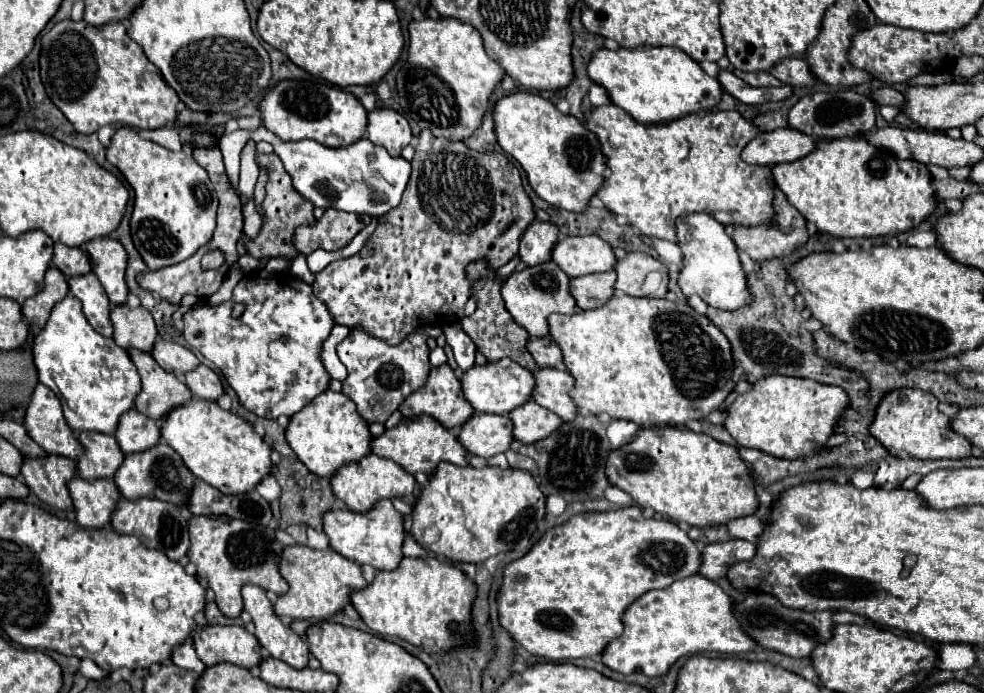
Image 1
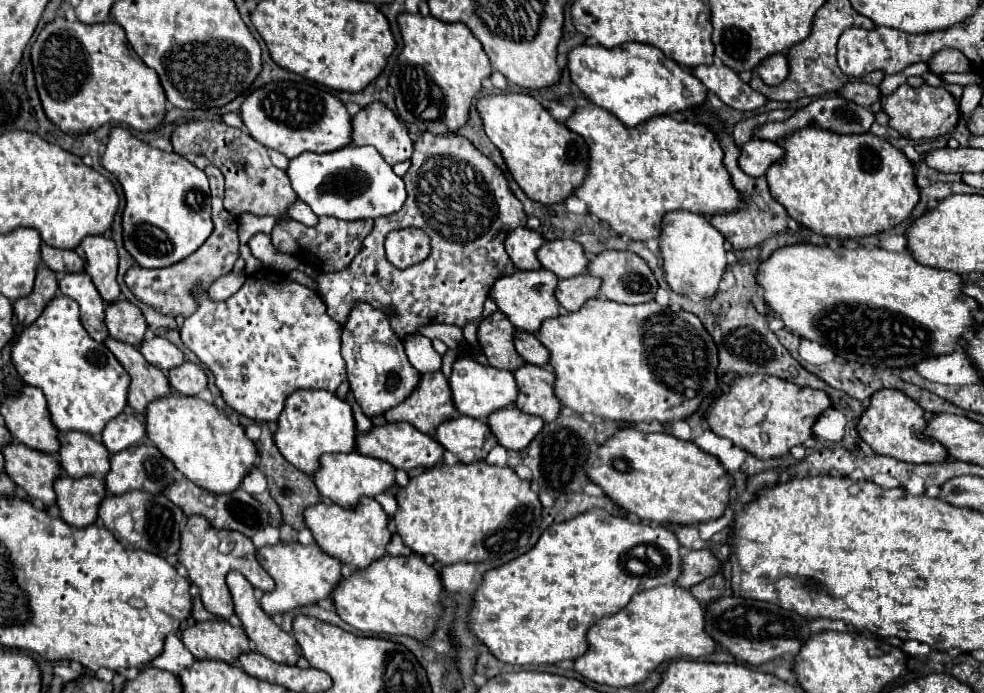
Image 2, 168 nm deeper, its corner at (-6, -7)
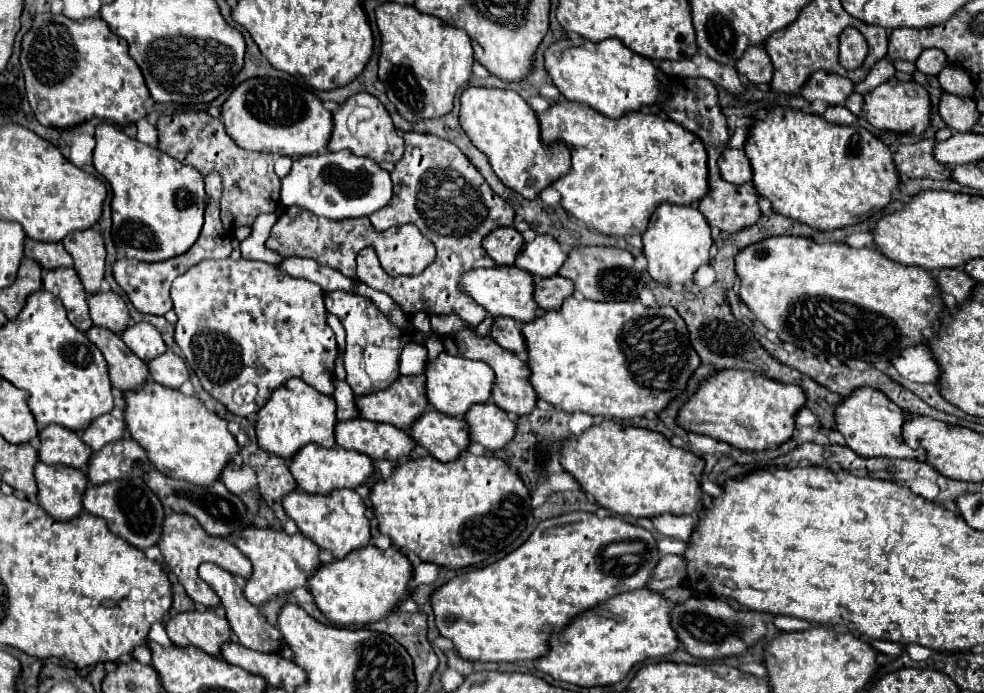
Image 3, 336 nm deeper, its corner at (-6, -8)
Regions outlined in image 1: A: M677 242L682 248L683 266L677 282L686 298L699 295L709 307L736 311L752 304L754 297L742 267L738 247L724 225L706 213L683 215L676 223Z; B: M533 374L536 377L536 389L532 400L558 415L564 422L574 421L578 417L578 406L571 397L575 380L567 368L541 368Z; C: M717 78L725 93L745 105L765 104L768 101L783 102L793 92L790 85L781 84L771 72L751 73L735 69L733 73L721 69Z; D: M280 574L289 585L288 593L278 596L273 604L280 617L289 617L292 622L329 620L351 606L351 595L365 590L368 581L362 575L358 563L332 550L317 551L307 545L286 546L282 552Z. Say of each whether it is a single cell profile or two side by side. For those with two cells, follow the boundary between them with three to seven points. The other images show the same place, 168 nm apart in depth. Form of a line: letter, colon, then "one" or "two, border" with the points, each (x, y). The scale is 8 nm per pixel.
A: one
B: one
C: two, border (734, 74), (752, 86), (775, 86), (780, 84)
D: one

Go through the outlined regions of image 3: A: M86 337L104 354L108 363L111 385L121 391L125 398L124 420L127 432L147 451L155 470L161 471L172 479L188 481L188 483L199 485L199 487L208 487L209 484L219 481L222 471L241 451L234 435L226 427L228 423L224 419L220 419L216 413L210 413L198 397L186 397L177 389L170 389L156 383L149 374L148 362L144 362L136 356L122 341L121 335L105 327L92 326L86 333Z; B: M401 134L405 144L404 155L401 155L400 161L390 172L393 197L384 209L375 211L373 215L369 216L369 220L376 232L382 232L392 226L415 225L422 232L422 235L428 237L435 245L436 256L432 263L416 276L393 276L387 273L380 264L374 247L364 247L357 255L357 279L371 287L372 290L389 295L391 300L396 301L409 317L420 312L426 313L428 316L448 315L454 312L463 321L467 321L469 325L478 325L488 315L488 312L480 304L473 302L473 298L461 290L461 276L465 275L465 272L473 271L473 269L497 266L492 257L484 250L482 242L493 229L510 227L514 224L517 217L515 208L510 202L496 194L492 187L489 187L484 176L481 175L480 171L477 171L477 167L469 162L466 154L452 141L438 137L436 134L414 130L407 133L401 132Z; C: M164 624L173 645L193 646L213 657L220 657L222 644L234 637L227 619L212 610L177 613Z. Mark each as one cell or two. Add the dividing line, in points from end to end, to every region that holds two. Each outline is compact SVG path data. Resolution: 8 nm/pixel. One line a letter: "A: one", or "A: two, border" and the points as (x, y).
A: two, border (150, 378), (138, 388), (123, 394)
B: one
C: one

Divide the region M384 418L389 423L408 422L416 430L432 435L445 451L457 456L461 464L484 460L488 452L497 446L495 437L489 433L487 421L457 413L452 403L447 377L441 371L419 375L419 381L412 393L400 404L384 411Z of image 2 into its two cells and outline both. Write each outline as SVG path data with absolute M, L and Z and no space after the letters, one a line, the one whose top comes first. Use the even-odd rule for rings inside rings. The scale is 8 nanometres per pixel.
M441 371L419 375L412 393L400 404L384 411L387 422L408 422L416 430L432 436L440 423L457 415L447 377Z
M459 414L440 423L433 437L445 451L457 456L461 464L484 460L497 446L487 421Z

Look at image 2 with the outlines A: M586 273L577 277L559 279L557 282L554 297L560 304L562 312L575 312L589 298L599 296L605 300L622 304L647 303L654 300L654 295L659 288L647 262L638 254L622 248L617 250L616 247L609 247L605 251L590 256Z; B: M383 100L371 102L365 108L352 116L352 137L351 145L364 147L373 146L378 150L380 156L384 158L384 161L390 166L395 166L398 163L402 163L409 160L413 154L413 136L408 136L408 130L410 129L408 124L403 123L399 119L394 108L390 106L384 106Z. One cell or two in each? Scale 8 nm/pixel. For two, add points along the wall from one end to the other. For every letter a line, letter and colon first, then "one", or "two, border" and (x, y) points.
A: two, border (587, 273), (600, 281), (598, 288), (600, 295)
B: one

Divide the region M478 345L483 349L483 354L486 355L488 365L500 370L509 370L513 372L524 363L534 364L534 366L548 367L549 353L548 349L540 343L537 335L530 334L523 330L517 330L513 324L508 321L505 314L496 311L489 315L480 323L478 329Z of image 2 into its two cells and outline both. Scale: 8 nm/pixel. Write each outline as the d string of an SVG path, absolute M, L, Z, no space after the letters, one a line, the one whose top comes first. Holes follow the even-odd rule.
M499 311L489 315L489 318L480 323L478 345L482 347L488 365L510 372L524 366L523 358L517 354L513 345L513 334L516 330L505 314Z
M516 330L513 334L513 345L517 354L523 358L524 363L548 367L548 349L540 343L537 335L523 330Z

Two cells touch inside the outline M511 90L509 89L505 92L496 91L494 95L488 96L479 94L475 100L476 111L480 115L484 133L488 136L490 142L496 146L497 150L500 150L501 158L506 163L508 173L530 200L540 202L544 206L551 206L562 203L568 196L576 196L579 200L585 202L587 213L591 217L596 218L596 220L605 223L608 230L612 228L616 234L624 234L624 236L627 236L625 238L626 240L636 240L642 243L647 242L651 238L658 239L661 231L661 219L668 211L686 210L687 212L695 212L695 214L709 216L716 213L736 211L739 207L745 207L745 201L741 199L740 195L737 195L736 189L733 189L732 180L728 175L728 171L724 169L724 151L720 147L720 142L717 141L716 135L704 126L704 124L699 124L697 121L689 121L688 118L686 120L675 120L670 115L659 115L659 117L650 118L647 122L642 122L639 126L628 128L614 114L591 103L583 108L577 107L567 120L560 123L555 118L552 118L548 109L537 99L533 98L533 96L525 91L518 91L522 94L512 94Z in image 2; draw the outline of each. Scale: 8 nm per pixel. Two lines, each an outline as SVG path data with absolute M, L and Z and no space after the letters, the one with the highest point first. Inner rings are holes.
M511 90L476 97L476 111L480 115L484 133L500 150L508 173L530 200L544 206L562 203L573 195L575 188L586 177L588 146L579 134L552 118L548 109L533 96L525 91L512 94Z
M591 103L574 109L563 123L584 139L589 152L586 177L575 188L573 196L585 202L587 213L591 217L605 223L608 230L612 228L616 234L624 234L626 240L643 243L651 238L658 239L661 219L668 211L686 210L709 216L745 207L745 201L733 189L728 171L724 169L724 151L720 142L704 124L689 121L688 118L675 120L670 115L659 115L639 126L628 128L614 114Z

